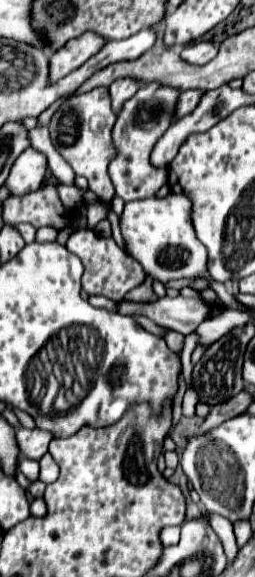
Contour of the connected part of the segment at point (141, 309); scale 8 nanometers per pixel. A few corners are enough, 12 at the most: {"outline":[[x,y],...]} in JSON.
{"outline":[[185,296],[153,304],[121,302],[121,314],[143,314],[155,324],[191,334],[221,300]]}

